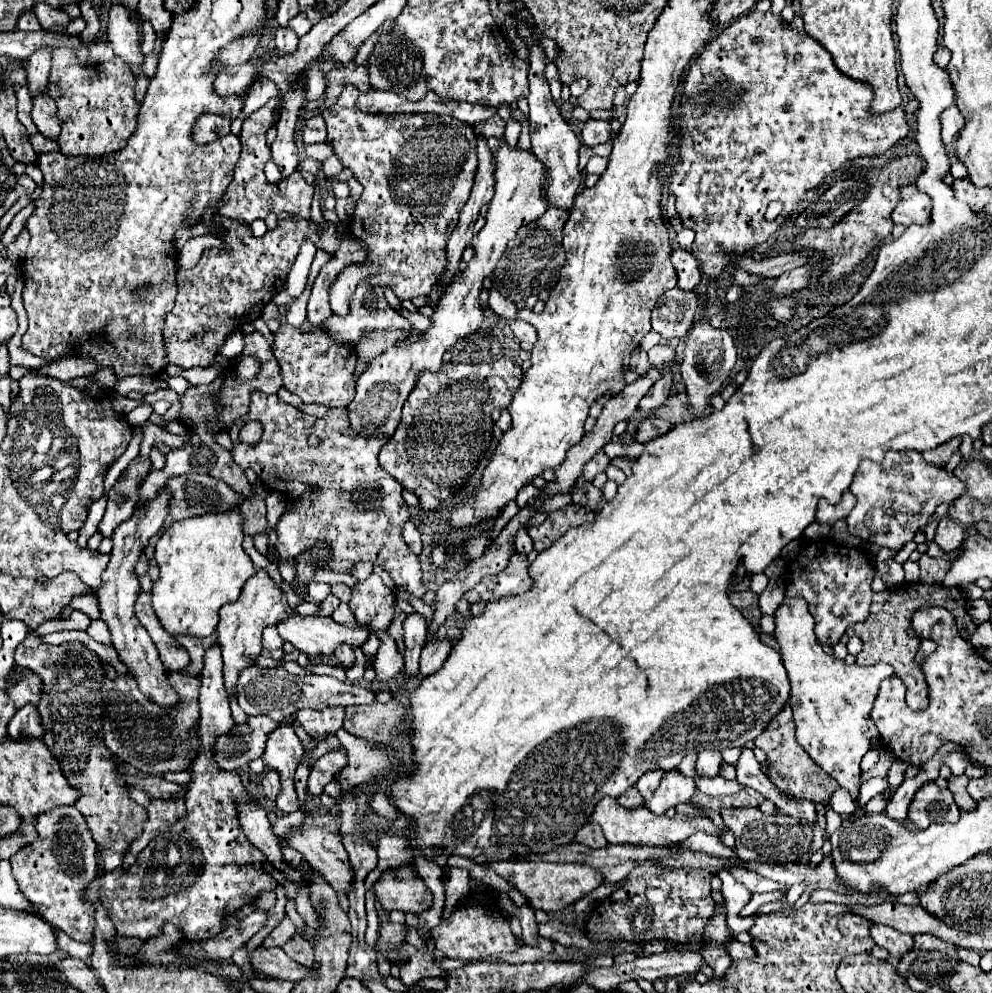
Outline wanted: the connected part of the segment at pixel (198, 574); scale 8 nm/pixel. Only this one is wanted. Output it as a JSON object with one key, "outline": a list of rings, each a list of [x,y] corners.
{"outline":[[[232,508],[174,522],[160,536],[154,556],[160,566],[160,578],[152,588],[152,608],[172,636],[210,636],[216,632],[220,606],[234,602],[244,582],[254,576],[256,568],[242,548],[242,526],[240,510]]]}

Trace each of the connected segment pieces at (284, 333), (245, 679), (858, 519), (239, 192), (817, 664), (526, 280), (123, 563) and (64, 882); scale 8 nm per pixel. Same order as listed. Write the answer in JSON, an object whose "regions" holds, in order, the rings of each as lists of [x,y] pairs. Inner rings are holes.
{"regions":[[[[282,322],[280,330],[274,334],[274,356],[280,364],[284,388],[300,396],[304,404],[324,404],[330,408],[346,408],[354,398],[354,370],[356,358],[354,348],[334,344],[326,336],[324,328],[310,326],[304,322],[300,328],[292,328],[288,322]]],[[[248,666],[238,676],[238,702],[248,716],[266,714],[274,722],[280,722],[302,708],[322,710],[328,706],[356,706],[376,702],[376,692],[364,686],[352,686],[350,682],[340,682],[332,676],[294,676],[284,668],[260,668]]],[[[904,450],[888,452],[880,464],[862,460],[850,484],[850,492],[858,502],[846,518],[848,532],[864,542],[900,550],[918,530],[926,528],[938,504],[962,496],[964,484],[952,472],[926,464],[922,454]]],[[[270,98],[260,110],[250,114],[244,120],[242,132],[240,132],[240,144],[242,144],[242,154],[238,158],[238,164],[234,168],[234,178],[224,192],[224,196],[218,200],[216,212],[222,216],[230,216],[234,220],[242,222],[254,222],[256,218],[266,218],[270,212],[280,214],[280,212],[294,212],[302,218],[310,218],[310,202],[314,194],[314,186],[308,184],[300,172],[292,172],[288,178],[282,178],[280,182],[268,182],[264,176],[264,164],[268,162],[268,144],[266,144],[266,132],[270,126],[276,122],[276,108],[278,108],[278,98]]],[[[784,598],[774,612],[774,620],[774,638],[792,684],[790,706],[794,710],[796,740],[824,772],[848,788],[852,798],[858,798],[860,760],[870,750],[872,738],[878,736],[870,716],[872,704],[880,682],[892,676],[892,668],[888,664],[846,666],[842,660],[826,654],[814,634],[814,616],[802,598]]],[[[548,206],[546,212],[522,226],[516,234],[514,240],[510,240],[510,244],[506,246],[502,258],[496,264],[494,276],[498,280],[500,286],[500,294],[508,300],[512,300],[514,304],[524,302],[530,294],[538,294],[542,290],[550,290],[554,288],[554,284],[558,282],[560,270],[564,266],[564,246],[562,246],[562,228],[568,220],[568,212],[570,210],[562,210],[556,206]]],[[[160,488],[156,498],[144,502],[142,506],[138,506],[132,514],[130,520],[122,522],[114,534],[112,534],[112,560],[108,564],[108,568],[102,574],[102,586],[98,588],[98,608],[100,608],[100,618],[108,624],[110,632],[112,632],[112,644],[118,650],[120,658],[124,660],[124,664],[130,668],[130,674],[136,676],[138,686],[142,688],[142,692],[146,692],[146,696],[150,696],[156,704],[160,706],[174,706],[178,696],[176,692],[166,684],[166,670],[160,662],[158,650],[150,638],[150,634],[146,632],[146,628],[140,624],[140,620],[136,618],[134,612],[134,604],[136,598],[140,596],[140,578],[136,574],[136,562],[140,560],[144,548],[148,546],[150,538],[156,536],[160,532],[160,528],[164,526],[164,520],[168,516],[170,510],[170,492],[166,488]]],[[[58,806],[36,818],[38,838],[18,850],[12,858],[12,876],[20,892],[28,898],[34,910],[50,924],[62,928],[78,942],[90,942],[94,928],[94,904],[86,900],[86,888],[98,878],[96,842],[84,816],[76,806]]]]}

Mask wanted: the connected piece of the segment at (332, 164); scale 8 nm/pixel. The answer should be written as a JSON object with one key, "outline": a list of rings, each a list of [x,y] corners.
{"outline":[[[330,156],[328,160],[322,162],[322,172],[326,174],[326,178],[334,178],[334,176],[338,176],[340,170],[344,170],[344,166],[342,166],[342,162],[340,162],[338,156]]]}

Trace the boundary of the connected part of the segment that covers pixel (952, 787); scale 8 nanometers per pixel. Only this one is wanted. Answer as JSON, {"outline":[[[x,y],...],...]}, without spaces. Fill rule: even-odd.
{"outline":[[[962,774],[962,776],[950,776],[948,778],[948,790],[954,794],[954,800],[960,808],[974,808],[974,800],[968,796],[966,792],[966,784],[968,784],[968,778]]]}

